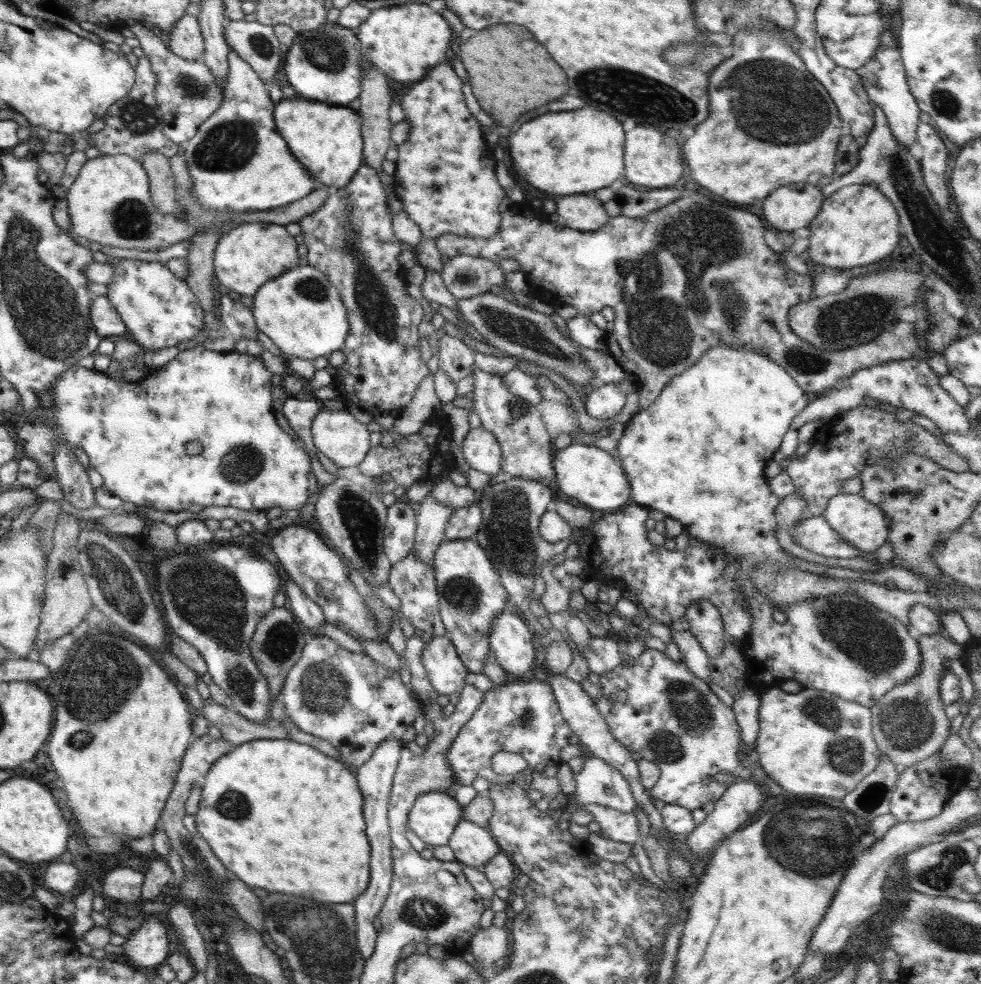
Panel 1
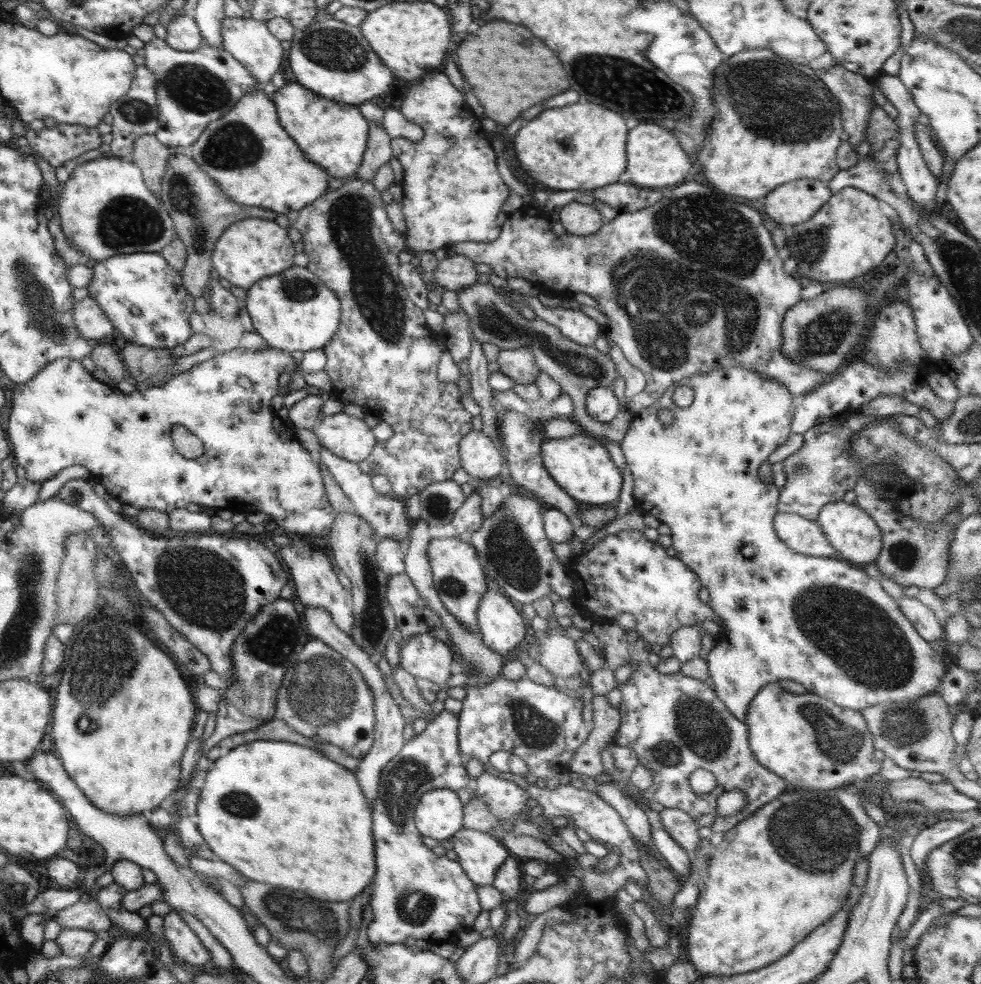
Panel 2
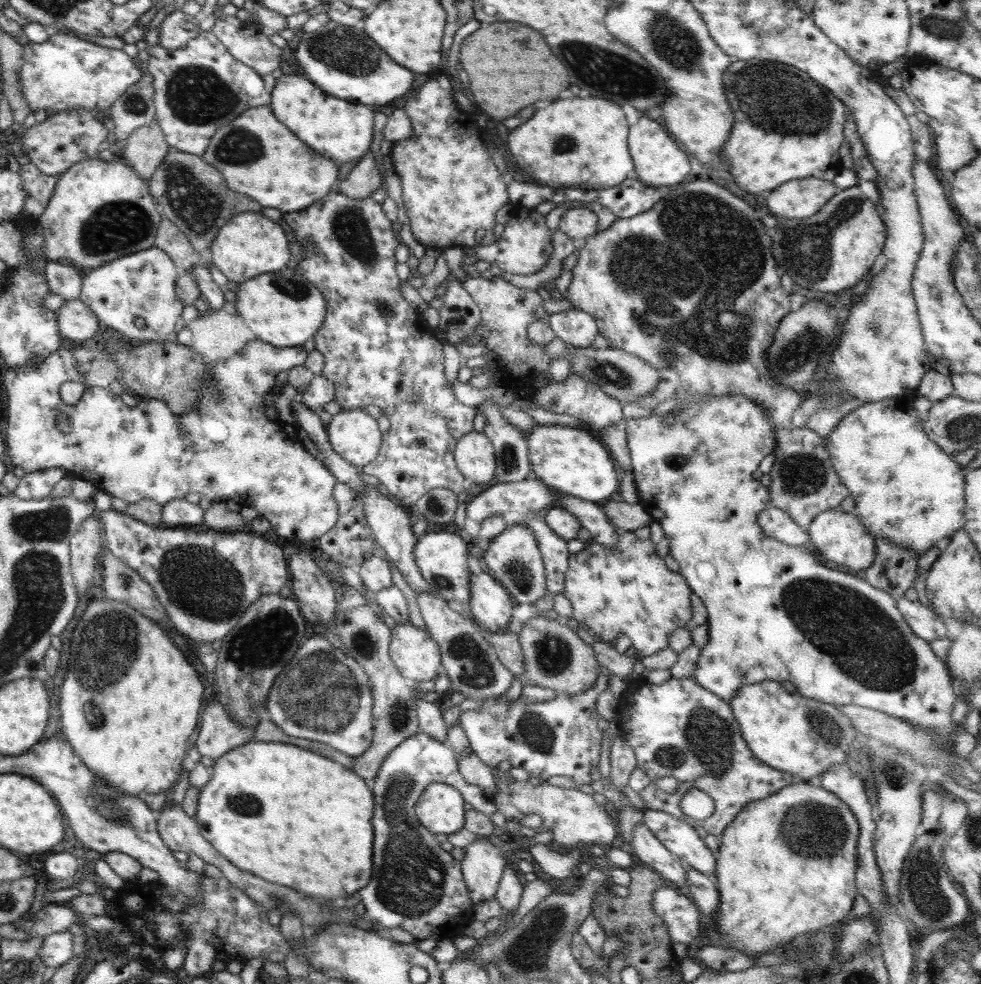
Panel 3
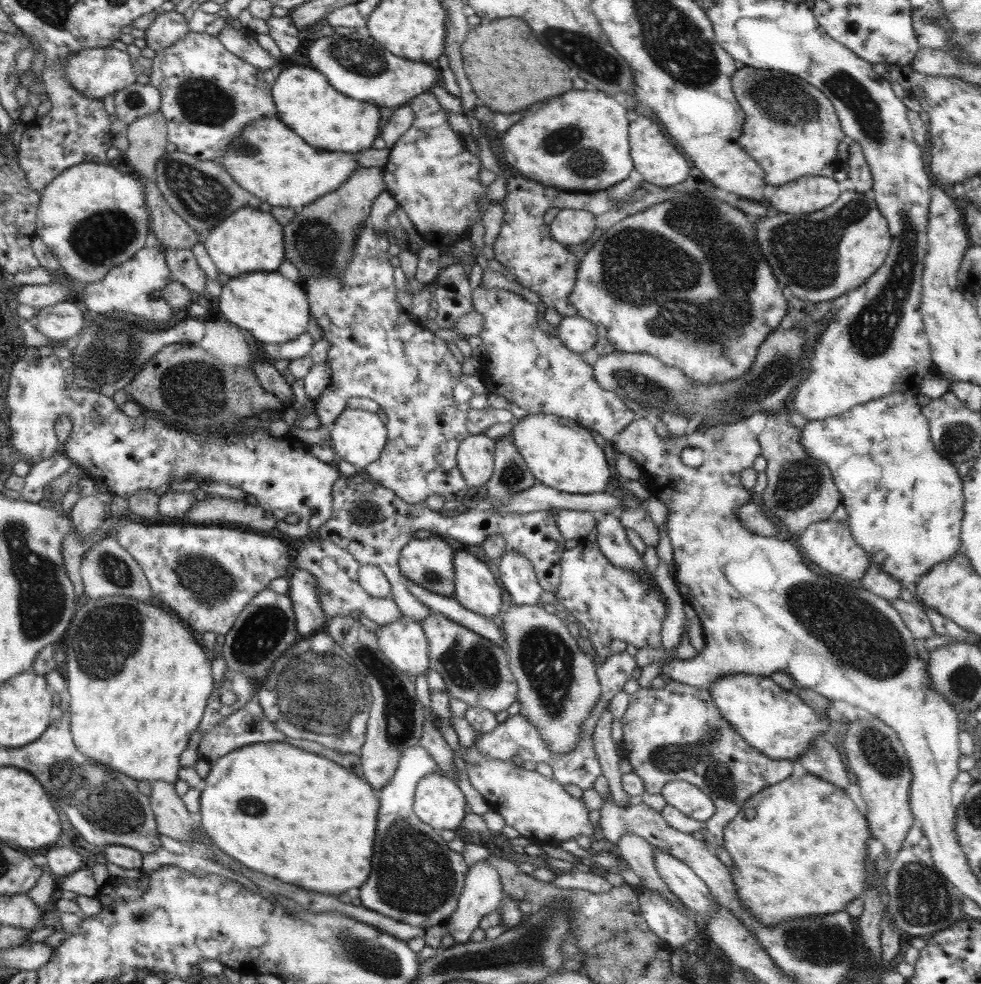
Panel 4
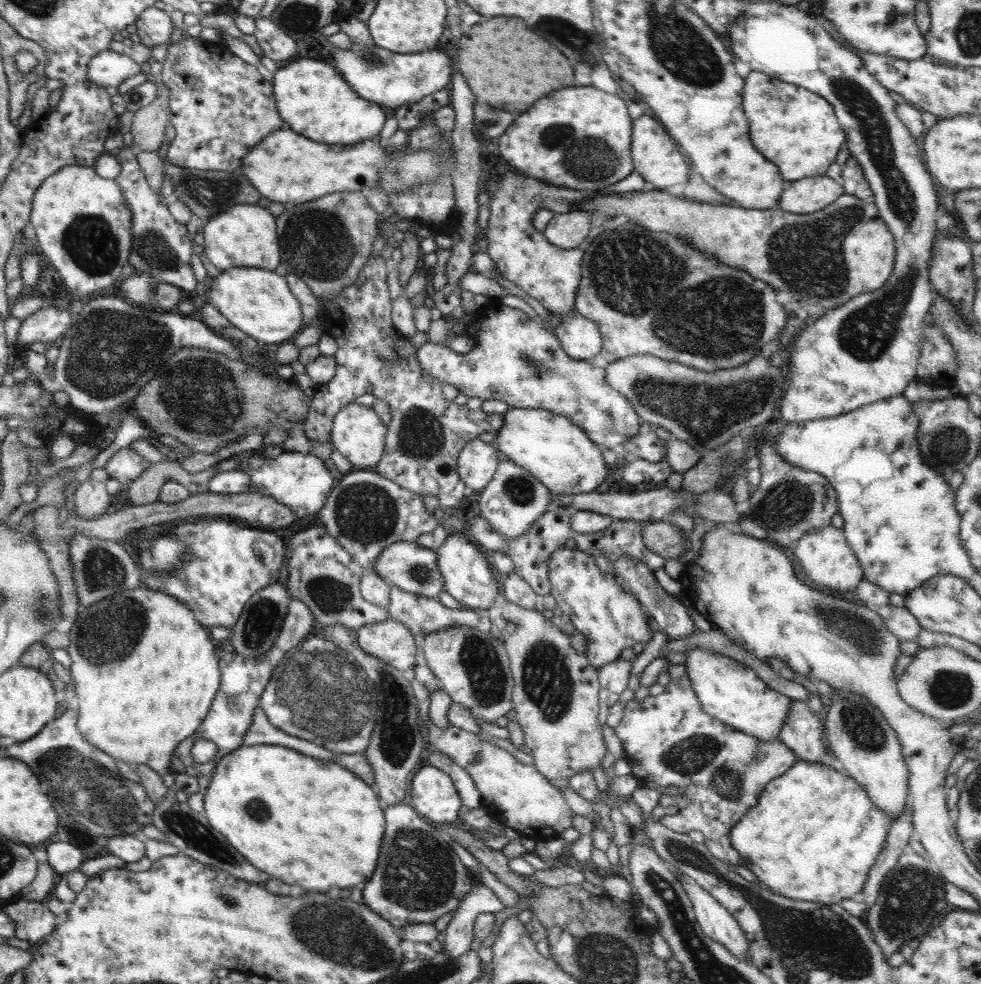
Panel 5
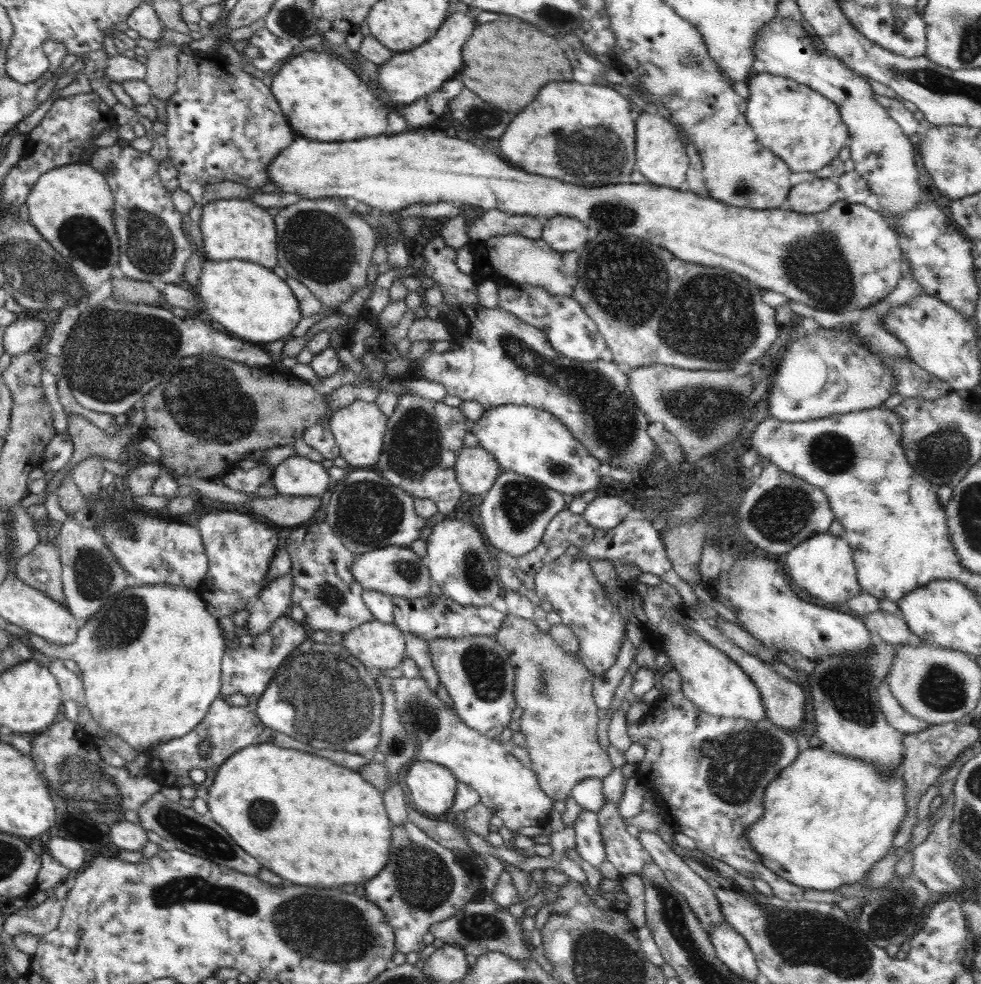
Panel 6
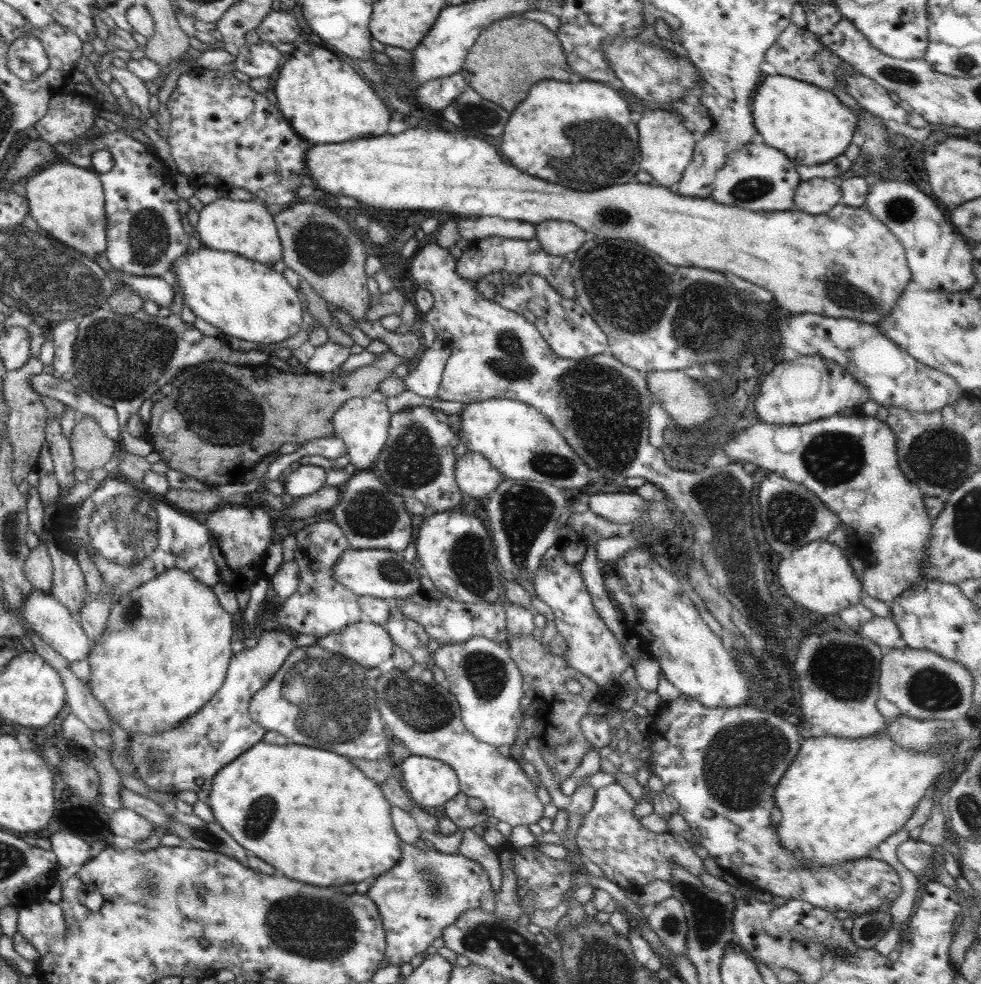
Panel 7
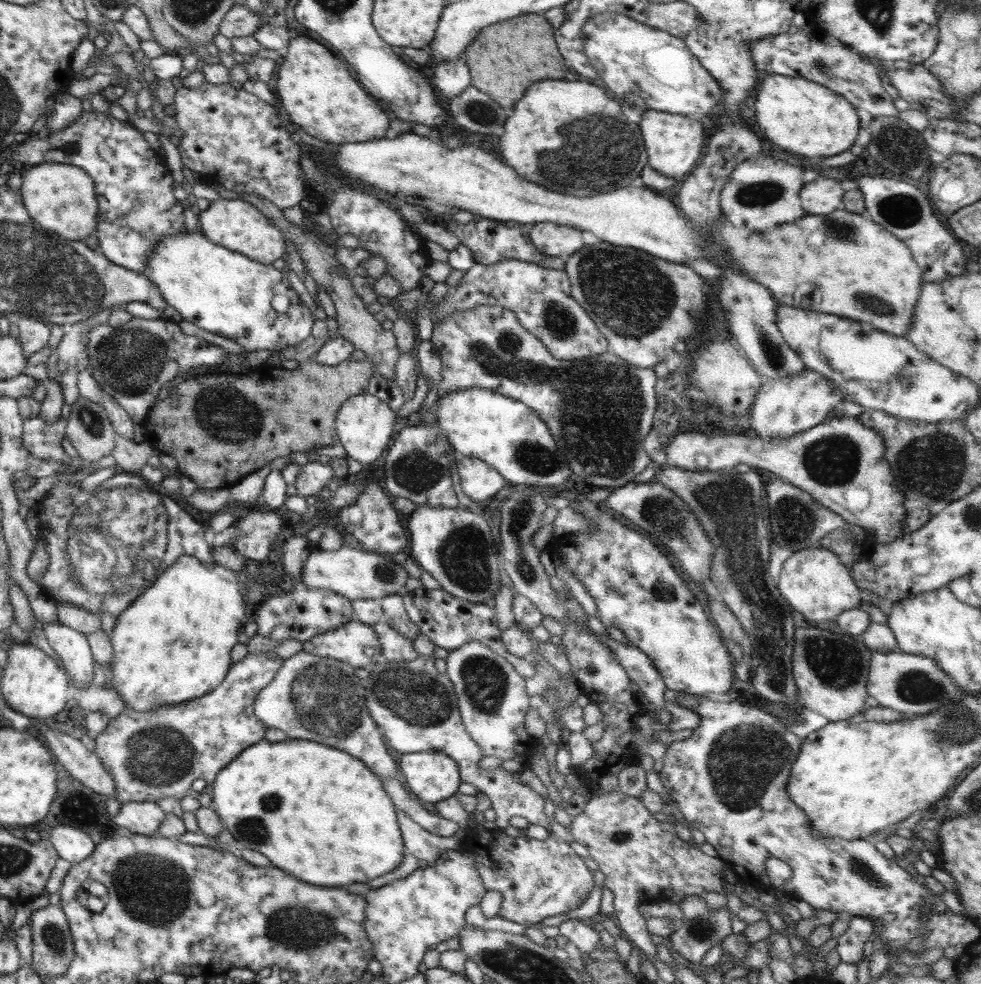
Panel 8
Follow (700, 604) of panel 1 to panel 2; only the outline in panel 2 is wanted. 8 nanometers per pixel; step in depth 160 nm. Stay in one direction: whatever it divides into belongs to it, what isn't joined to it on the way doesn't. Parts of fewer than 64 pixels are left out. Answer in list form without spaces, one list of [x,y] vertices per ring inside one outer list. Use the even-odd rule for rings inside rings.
[[[725,366],[708,374],[693,374],[680,380],[679,384],[688,384],[694,390],[692,404],[688,407],[677,406],[672,399],[674,387],[668,388],[660,400],[657,400],[647,409],[636,413],[624,439],[622,439],[622,443],[620,443],[620,448],[626,458],[628,470],[634,477],[635,507],[640,509],[644,515],[654,515],[661,523],[670,527],[673,540],[672,546],[677,552],[675,557],[682,560],[688,569],[696,573],[702,584],[701,588],[706,588],[710,596],[708,604],[712,607],[714,614],[723,622],[723,630],[719,632],[718,638],[714,640],[712,649],[705,660],[712,681],[711,687],[732,716],[745,722],[746,718],[748,718],[748,706],[750,706],[749,704],[752,702],[754,695],[758,694],[758,690],[768,683],[778,683],[779,680],[794,680],[794,682],[799,682],[804,688],[807,688],[807,692],[818,694],[843,708],[858,711],[875,707],[880,703],[904,705],[939,690],[941,678],[946,671],[942,655],[934,645],[926,642],[916,632],[914,625],[899,609],[897,601],[882,589],[882,585],[878,580],[870,578],[856,565],[841,561],[839,558],[813,557],[797,553],[795,550],[788,548],[778,538],[774,530],[773,518],[778,512],[780,491],[776,485],[762,482],[758,470],[779,446],[786,443],[791,433],[791,422],[795,411],[795,396],[775,378],[766,378],[763,374],[742,366]],[[663,408],[674,412],[674,423],[670,426],[665,426],[658,419],[658,412]],[[746,544],[754,544],[757,548],[752,557],[747,558],[740,553],[740,550]]]

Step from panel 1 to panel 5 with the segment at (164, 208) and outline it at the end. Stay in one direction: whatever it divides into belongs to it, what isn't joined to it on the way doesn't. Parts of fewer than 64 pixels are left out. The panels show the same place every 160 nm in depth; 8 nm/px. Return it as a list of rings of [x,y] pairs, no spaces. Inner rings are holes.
[[[157,80],[158,94],[156,100],[135,112],[131,133],[134,137],[134,148],[143,151],[154,151],[160,148],[166,136],[166,125],[169,122],[168,90]]]

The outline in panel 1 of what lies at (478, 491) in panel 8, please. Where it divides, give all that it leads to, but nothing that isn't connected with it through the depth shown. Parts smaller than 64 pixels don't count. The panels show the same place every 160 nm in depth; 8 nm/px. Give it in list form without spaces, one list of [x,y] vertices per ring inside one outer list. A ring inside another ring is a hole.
[[[484,428],[470,429],[462,444],[464,458],[470,468],[496,475],[502,469],[501,449],[496,438]]]

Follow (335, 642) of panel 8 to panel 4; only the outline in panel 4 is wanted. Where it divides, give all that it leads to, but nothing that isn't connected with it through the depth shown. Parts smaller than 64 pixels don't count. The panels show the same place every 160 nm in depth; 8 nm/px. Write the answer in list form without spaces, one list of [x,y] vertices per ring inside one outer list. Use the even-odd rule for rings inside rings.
[[[404,617],[394,622],[372,626],[378,648],[400,670],[409,675],[424,675],[431,670],[429,644],[421,623]]]

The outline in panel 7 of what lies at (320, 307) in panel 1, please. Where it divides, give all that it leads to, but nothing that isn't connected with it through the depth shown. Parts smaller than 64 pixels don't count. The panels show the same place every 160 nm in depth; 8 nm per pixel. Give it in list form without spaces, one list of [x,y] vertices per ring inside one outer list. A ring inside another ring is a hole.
[[[201,247],[181,254],[171,266],[178,278],[178,288],[196,318],[228,334],[236,344],[282,342],[300,332],[306,303],[302,294],[286,277],[271,266],[239,254]]]

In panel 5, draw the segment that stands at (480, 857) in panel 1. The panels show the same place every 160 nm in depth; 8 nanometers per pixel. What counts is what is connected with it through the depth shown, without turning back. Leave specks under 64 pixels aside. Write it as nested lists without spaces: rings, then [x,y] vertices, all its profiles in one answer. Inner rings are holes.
[[[476,882],[468,894],[458,904],[448,928],[444,931],[444,955],[448,959],[458,959],[471,950],[474,939],[474,924],[478,914],[492,914],[504,910],[498,896],[484,883]]]

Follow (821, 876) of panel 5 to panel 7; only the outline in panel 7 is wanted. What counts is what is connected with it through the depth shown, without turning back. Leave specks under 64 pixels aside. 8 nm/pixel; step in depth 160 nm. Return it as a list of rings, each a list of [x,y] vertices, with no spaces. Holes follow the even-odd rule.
[[[884,733],[859,739],[838,738],[826,734],[812,737],[805,734],[798,754],[785,770],[784,776],[780,778],[775,788],[775,806],[778,814],[776,826],[778,836],[781,838],[781,843],[785,846],[785,849],[788,849],[791,854],[797,858],[797,861],[801,862],[801,865],[806,865],[807,868],[823,867],[824,865],[839,865],[844,861],[855,861],[856,859],[872,857],[877,854],[878,845],[884,842],[888,836],[892,836],[893,833],[898,832],[912,816],[917,804],[922,800],[922,797],[935,786],[937,779],[955,767],[955,762],[954,764],[945,762],[947,762],[947,760],[940,753],[935,753],[934,751],[917,753],[906,750],[905,748],[900,748],[888,734]]]

